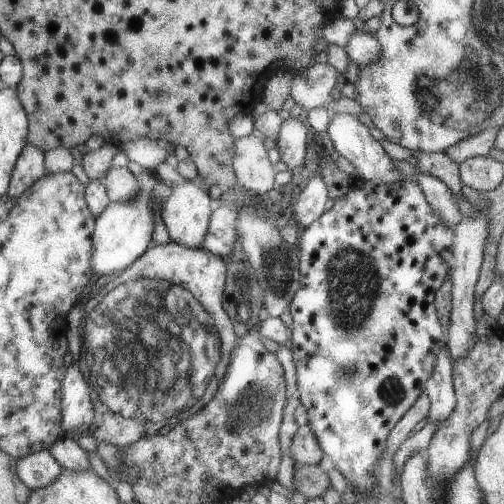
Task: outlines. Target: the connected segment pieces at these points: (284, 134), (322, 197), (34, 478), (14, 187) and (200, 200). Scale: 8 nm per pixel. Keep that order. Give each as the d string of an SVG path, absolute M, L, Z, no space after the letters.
M289 117L280 126L276 143L279 158L291 173L299 170L307 150L307 130L297 119Z
M319 175L311 177L292 205L294 210L292 214L297 225L301 224L305 228L315 222L325 210L327 197L327 186L321 177Z
M39 451L17 459L17 474L30 491L43 489L50 485L62 471L62 466L49 451Z
M25 144L12 170L11 180L5 196L16 197L46 173L44 151L34 144Z
M191 181L173 184L171 194L160 206L160 217L166 226L171 241L188 249L199 249L208 227L208 218L212 211L209 209L207 193Z

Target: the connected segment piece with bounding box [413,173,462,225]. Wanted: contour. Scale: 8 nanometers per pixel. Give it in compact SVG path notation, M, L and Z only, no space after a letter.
M419 173L413 178L429 206L437 211L442 221L450 225L456 225L462 219L461 214L457 211L454 196L441 180L423 173Z

